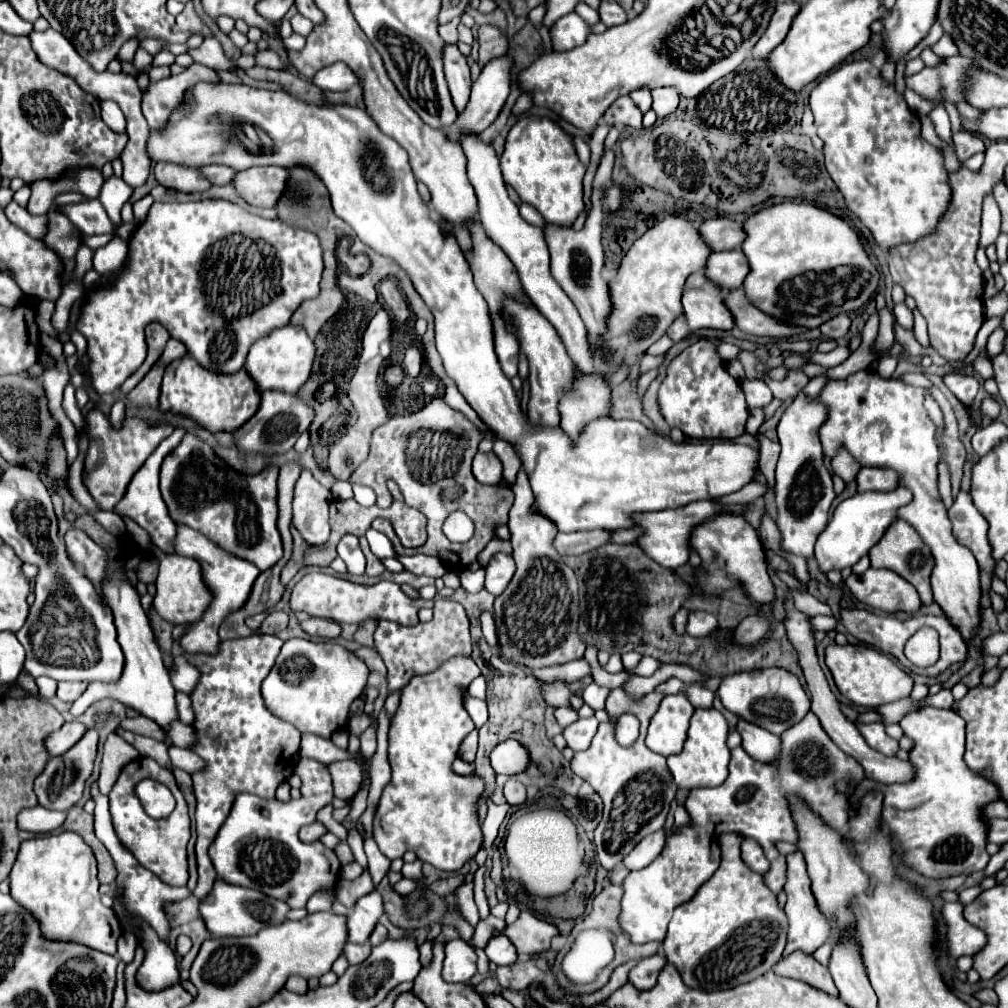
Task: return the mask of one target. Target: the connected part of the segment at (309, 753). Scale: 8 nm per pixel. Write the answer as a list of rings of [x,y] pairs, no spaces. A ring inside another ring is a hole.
[[[301,735],[301,745],[299,745],[299,755],[301,757],[311,757],[321,763],[333,763],[339,759],[357,759],[357,753],[349,753],[347,749],[337,747],[331,739],[321,739],[319,735]]]

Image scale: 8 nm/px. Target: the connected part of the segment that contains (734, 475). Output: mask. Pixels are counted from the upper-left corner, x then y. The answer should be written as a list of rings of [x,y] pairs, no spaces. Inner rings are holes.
[[[199,83],[195,85],[187,107],[175,111],[165,129],[151,131],[147,151],[157,161],[173,161],[193,169],[221,163],[231,165],[237,171],[245,171],[257,165],[279,165],[303,167],[315,173],[329,189],[335,215],[349,223],[363,243],[373,247],[377,253],[391,257],[405,269],[417,293],[433,311],[437,351],[443,359],[447,375],[457,383],[459,391],[479,415],[479,419],[489,427],[493,437],[513,445],[535,495],[535,513],[541,513],[553,521],[559,531],[571,533],[587,529],[631,529],[633,513],[677,509],[693,501],[725,497],[755,481],[759,471],[759,451],[749,445],[713,441],[673,443],[671,439],[653,433],[639,421],[615,421],[609,417],[589,421],[579,433],[577,441],[569,439],[561,427],[531,425],[527,413],[521,409],[511,381],[503,375],[497,361],[489,309],[473,283],[471,269],[461,253],[459,243],[455,237],[441,233],[439,223],[431,217],[429,207],[421,201],[417,193],[417,181],[407,161],[407,151],[403,151],[391,137],[381,133],[365,109],[347,103],[313,105],[285,91],[255,89],[249,85]],[[243,125],[261,129],[269,137],[269,145],[261,145],[261,149],[249,149],[239,133],[243,131]]]

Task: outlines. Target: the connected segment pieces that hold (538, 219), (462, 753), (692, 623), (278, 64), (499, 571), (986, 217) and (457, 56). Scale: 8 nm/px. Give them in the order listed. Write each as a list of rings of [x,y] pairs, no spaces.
[[[521,203],[519,205],[519,211],[521,211],[521,215],[529,221],[529,223],[533,223],[533,225],[537,225],[537,227],[541,227],[542,230],[545,229],[545,221],[543,221],[543,217],[531,207],[531,205],[527,205],[527,203]]]
[[[477,729],[471,731],[463,743],[461,743],[461,749],[459,749],[459,757],[467,763],[473,763],[475,761],[475,753],[477,753]]]
[[[693,611],[689,615],[689,623],[687,623],[687,633],[691,637],[707,637],[713,631],[719,629],[719,621],[713,613],[705,613],[705,611]]]
[[[259,51],[257,53],[257,65],[263,65],[263,67],[271,67],[271,69],[287,69],[285,63],[279,59],[279,55],[275,51]]]
[[[495,553],[493,559],[489,561],[489,565],[485,567],[487,575],[485,575],[485,589],[491,593],[491,595],[501,595],[515,569],[511,569],[511,555],[505,555],[505,553]]]
[[[993,195],[983,199],[983,223],[981,223],[981,247],[987,247],[997,241],[1001,233],[1001,211]]]
[[[445,43],[443,50],[444,75],[457,113],[463,113],[469,103],[471,75],[465,57],[459,53],[457,45]]]

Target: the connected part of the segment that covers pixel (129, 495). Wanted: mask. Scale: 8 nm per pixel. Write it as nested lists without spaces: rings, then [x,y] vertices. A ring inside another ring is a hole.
[[[179,427],[179,429],[175,429],[175,431],[171,433],[171,437],[163,439],[163,441],[159,443],[159,447],[149,455],[149,459],[143,463],[143,467],[133,475],[133,479],[131,479],[131,483],[129,483],[123,499],[121,499],[121,501],[115,505],[115,509],[113,509],[119,517],[129,517],[129,519],[133,519],[137,525],[141,525],[141,527],[149,533],[151,543],[153,543],[157,549],[161,549],[163,553],[175,553],[173,539],[175,539],[175,533],[177,533],[177,525],[175,525],[173,519],[169,517],[167,507],[165,507],[165,503],[163,503],[163,499],[161,499],[161,491],[159,491],[159,469],[161,469],[163,459],[171,453],[171,449],[175,449],[175,447],[181,443],[183,435],[185,435],[185,429]]]

